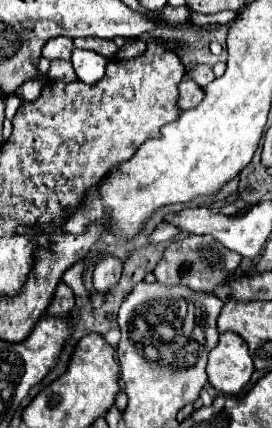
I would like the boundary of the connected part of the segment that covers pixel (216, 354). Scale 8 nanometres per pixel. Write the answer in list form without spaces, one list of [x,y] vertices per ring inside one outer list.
[[[221,334],[219,344],[209,354],[207,376],[215,390],[235,396],[239,394],[253,374],[253,362],[247,344],[239,334]]]

